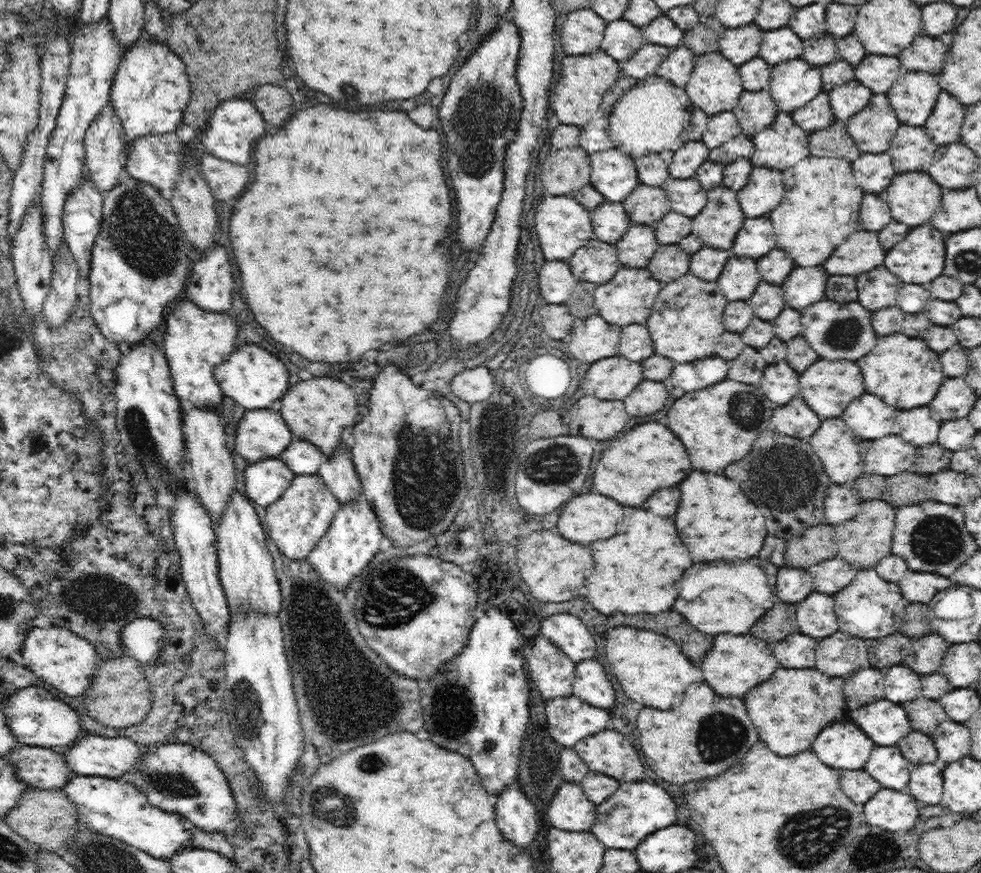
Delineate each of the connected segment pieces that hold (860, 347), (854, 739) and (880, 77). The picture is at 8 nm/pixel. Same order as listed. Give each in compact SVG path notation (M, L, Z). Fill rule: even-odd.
M824 298L800 311L801 335L817 352L819 359L856 361L876 346L876 336L870 322L872 312L868 312L857 300L840 303Z
M844 720L826 726L818 734L814 742L814 752L826 766L860 770L865 768L871 750L876 745L857 724Z
M867 54L856 66L855 80L867 86L873 94L887 94L902 72L898 55Z

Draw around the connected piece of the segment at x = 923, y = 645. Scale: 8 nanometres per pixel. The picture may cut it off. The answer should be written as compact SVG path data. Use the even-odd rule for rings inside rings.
M939 634L913 638L912 649L907 653L902 664L909 666L919 675L932 674L939 670L949 643Z

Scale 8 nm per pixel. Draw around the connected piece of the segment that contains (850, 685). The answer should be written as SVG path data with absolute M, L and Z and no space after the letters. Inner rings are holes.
M871 666L843 678L846 702L852 710L885 698L885 675L881 669Z

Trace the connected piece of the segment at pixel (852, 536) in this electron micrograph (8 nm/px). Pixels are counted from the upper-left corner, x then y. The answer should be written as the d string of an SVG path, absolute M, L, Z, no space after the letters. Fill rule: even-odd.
M881 498L863 501L852 518L836 526L837 557L848 561L856 572L875 567L881 558L892 553L896 511L897 509Z

